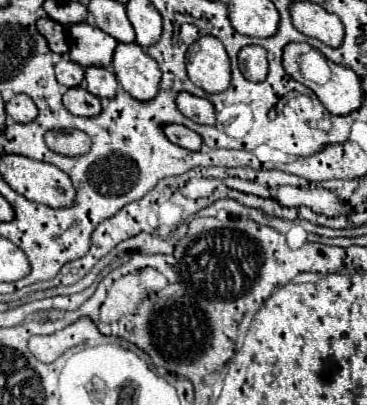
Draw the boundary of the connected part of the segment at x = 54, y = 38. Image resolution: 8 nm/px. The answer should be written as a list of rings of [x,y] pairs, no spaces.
[[[40,18],[36,22],[38,32],[48,40],[48,48],[56,54],[64,54],[68,52],[70,44],[66,44],[66,26],[50,20],[50,18]]]

